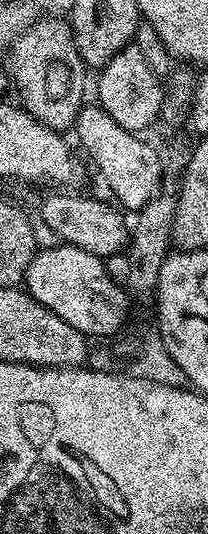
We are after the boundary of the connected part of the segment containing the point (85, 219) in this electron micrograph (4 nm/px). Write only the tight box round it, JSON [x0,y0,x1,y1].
[39,196,129,257]

